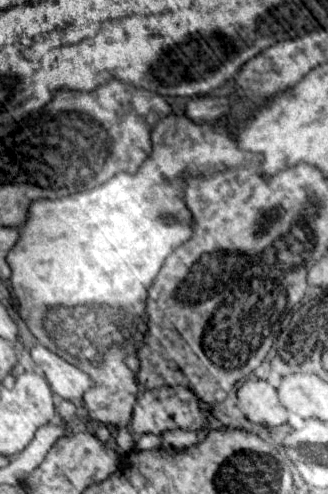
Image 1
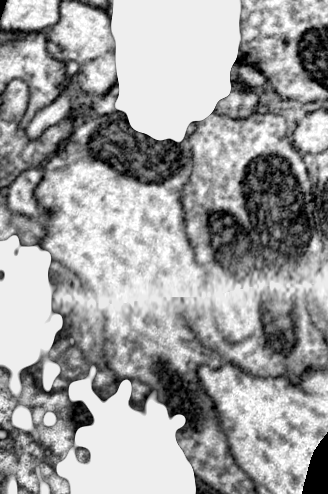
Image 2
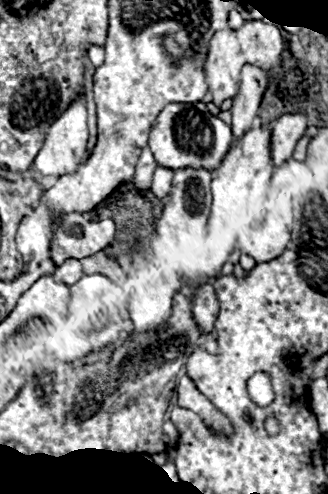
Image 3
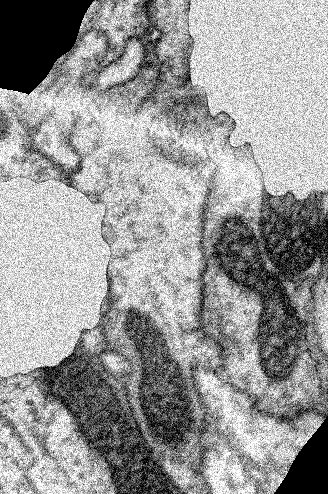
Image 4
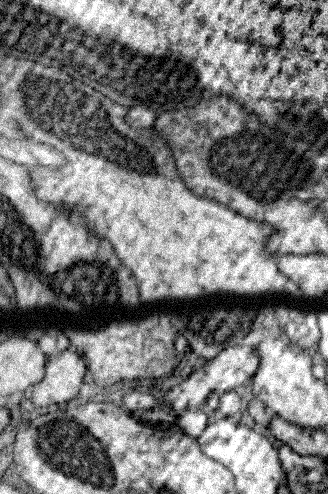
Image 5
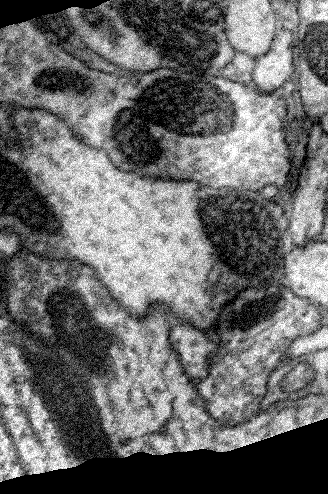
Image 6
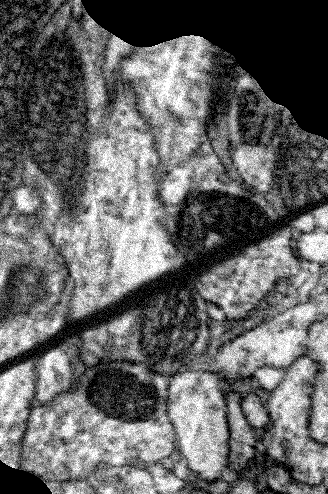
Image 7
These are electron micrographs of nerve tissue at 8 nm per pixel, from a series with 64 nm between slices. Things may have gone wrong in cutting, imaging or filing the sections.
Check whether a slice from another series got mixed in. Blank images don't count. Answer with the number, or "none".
3

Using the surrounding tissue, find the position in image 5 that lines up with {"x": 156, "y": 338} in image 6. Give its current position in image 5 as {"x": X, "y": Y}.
{"x": 281, "y": 237}

